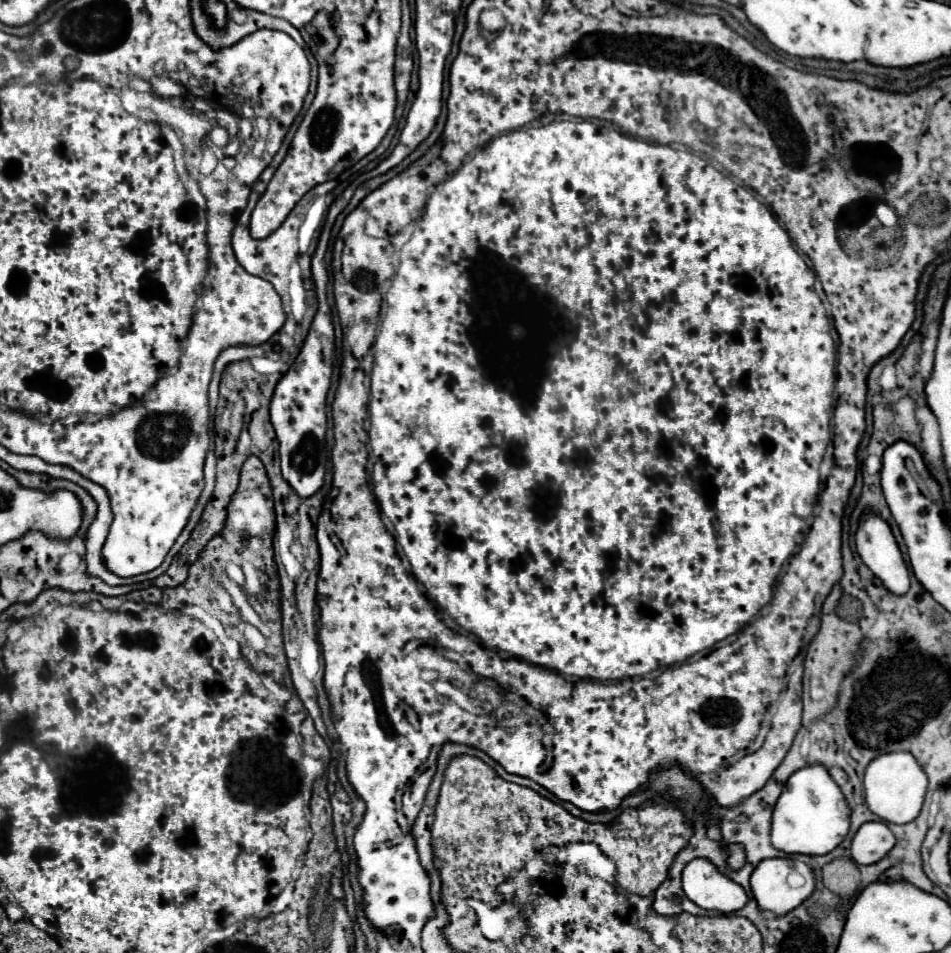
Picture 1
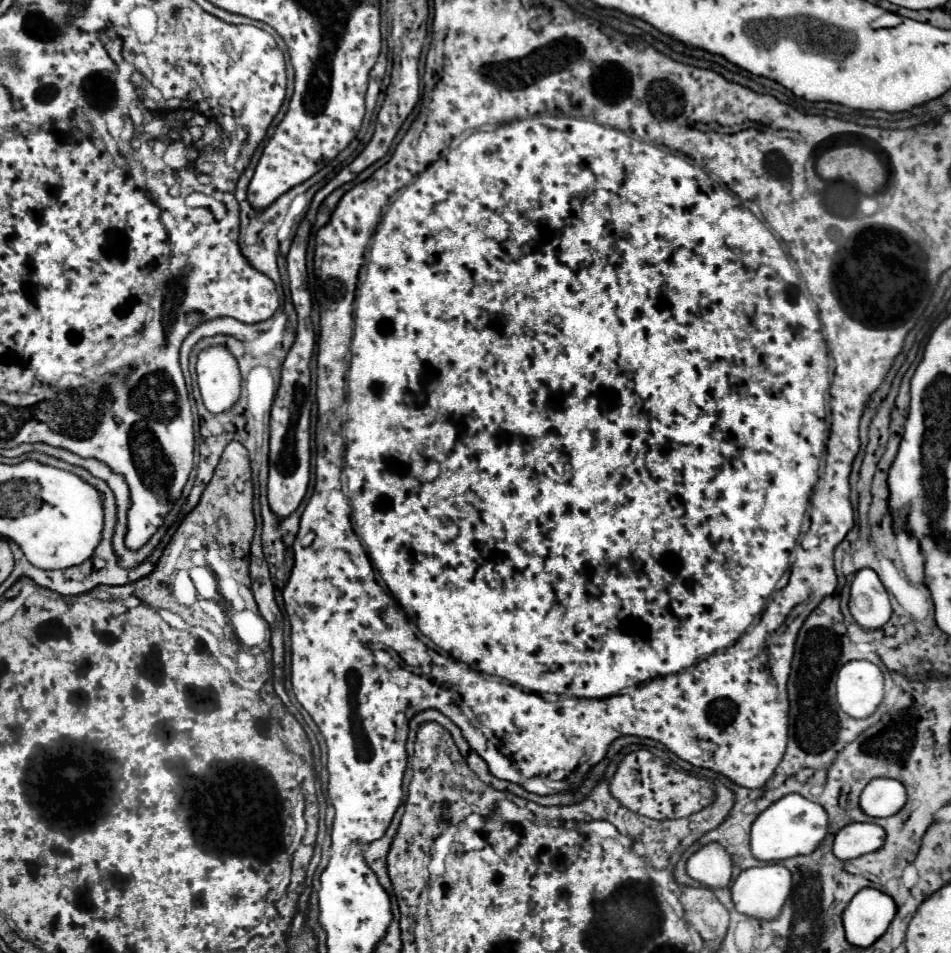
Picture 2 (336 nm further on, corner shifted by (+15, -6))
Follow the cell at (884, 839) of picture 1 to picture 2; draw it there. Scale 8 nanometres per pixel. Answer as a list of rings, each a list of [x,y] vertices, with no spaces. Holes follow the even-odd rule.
[[[850,823],[836,833],[834,855],[840,861],[856,859],[860,855],[880,849],[884,843],[884,829],[874,823]]]

